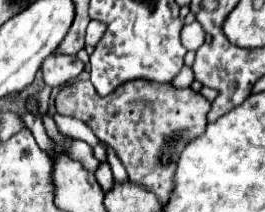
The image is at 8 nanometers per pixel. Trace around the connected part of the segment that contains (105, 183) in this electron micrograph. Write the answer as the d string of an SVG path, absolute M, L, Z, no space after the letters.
M107 162L99 164L99 168L95 170L95 176L97 176L97 182L101 184L103 192L107 192L113 186L113 174L111 174L111 166Z

